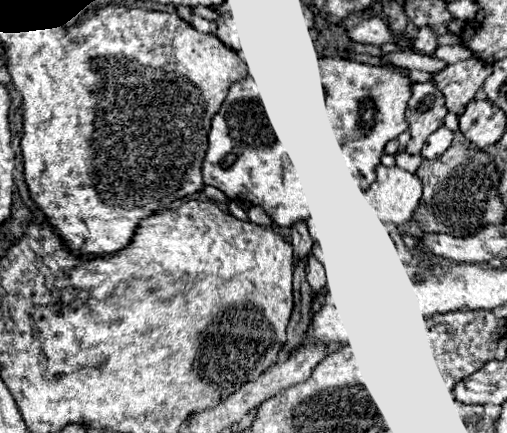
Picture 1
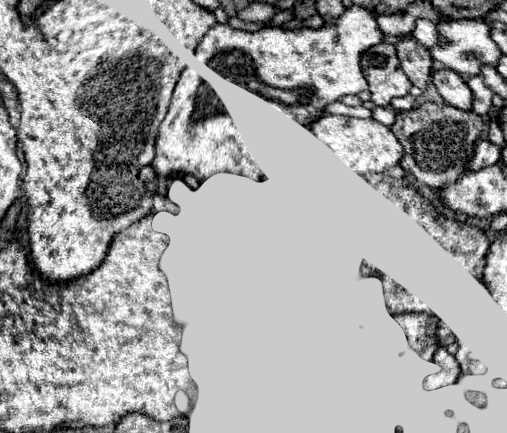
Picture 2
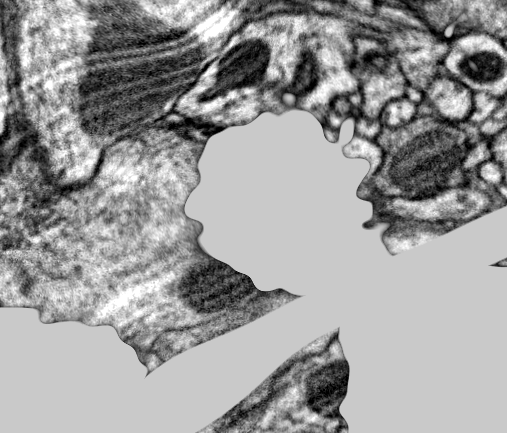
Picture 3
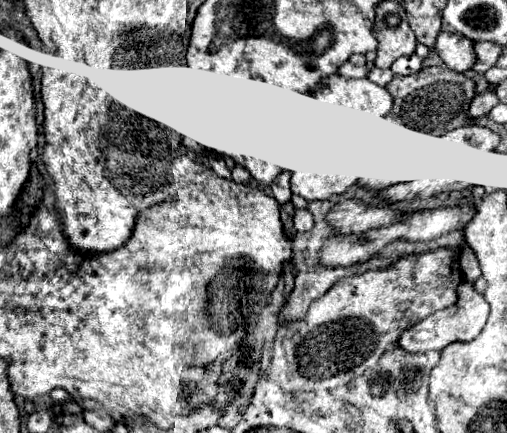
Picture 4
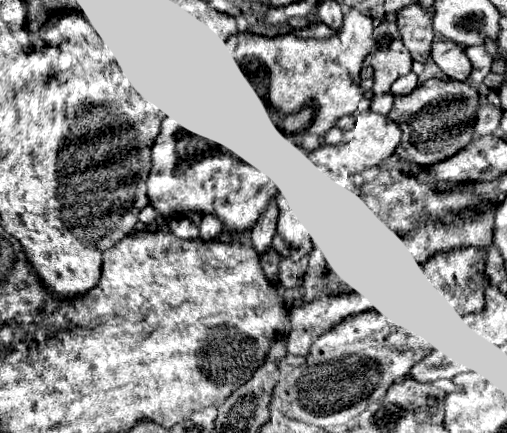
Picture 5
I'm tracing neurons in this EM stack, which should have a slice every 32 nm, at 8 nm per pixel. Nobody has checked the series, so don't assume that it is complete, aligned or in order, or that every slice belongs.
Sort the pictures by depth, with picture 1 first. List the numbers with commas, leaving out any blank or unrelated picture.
1, 3, 4, 5, 2

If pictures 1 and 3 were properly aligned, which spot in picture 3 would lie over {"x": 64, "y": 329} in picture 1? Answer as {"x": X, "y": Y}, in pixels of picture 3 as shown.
{"x": 37, "y": 241}

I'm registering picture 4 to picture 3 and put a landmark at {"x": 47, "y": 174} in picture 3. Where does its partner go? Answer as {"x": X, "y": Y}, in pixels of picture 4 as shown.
{"x": 68, "y": 230}

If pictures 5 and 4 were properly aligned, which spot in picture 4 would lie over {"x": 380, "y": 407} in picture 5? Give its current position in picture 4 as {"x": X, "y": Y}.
{"x": 374, "y": 371}

